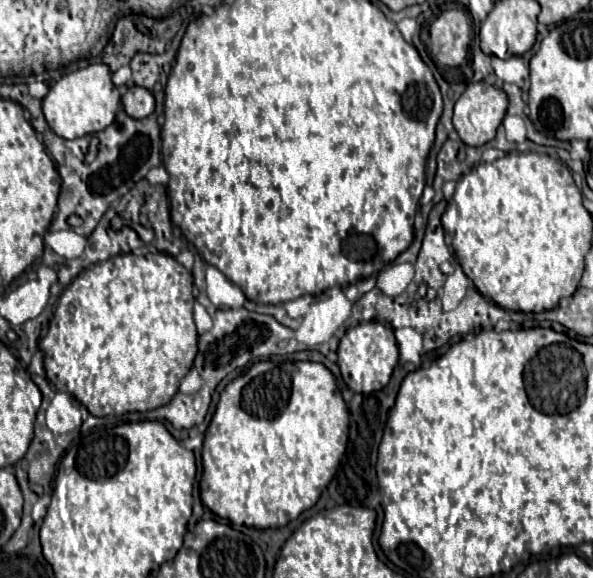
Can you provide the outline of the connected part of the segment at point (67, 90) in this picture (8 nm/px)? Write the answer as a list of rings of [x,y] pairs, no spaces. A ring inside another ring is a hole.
[[[94,63],[64,75],[42,99],[42,111],[50,129],[64,139],[84,137],[88,133],[98,133],[106,129],[114,121],[118,107],[120,107],[120,93],[112,83],[110,69],[104,67],[104,63]]]

